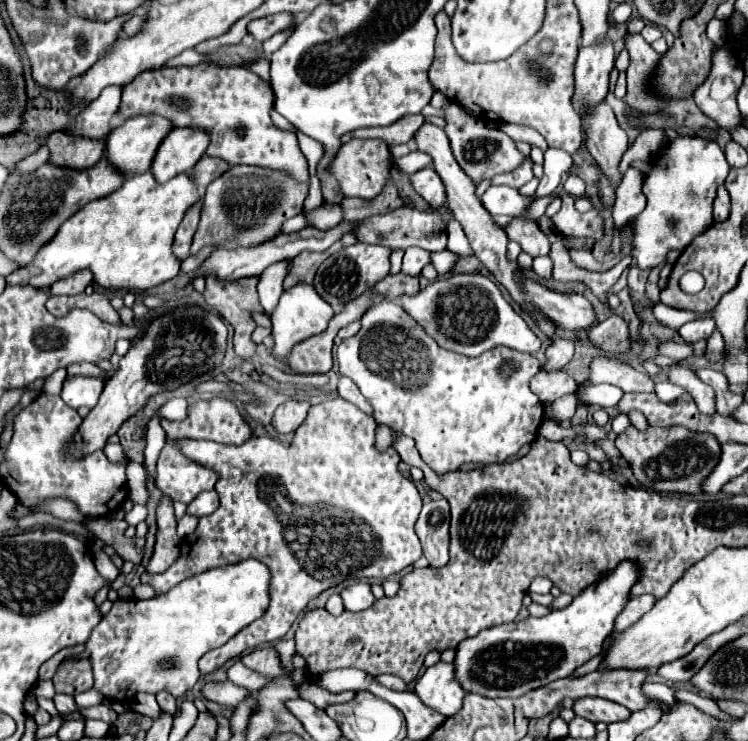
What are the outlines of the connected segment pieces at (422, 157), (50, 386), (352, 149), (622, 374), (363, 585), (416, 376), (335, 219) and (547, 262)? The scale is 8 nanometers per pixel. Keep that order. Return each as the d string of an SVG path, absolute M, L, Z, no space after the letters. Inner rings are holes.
M415 150L415 152L409 152L407 156L399 158L399 160L397 160L397 166L399 166L399 170L403 170L405 174L413 174L415 170L421 170L421 168L425 168L425 166L431 166L431 158L429 158L425 152Z
M65 368L56 370L53 374L45 379L43 392L47 394L60 395L62 390L62 381L67 377Z
M351 140L343 144L331 164L331 172L341 184L345 196L357 196L363 200L373 200L379 196L389 182L389 148L383 140Z
M599 356L593 360L589 380L583 386L593 386L593 384L615 384L623 392L653 392L655 386L649 374L639 372L607 356Z
M357 582L349 588L345 588L341 592L341 596L343 596L343 602L345 602L345 610L351 610L351 612L365 610L375 602L375 596L371 592L369 582Z
M383 300L363 314L361 330L341 342L337 360L339 374L351 378L373 406L377 424L411 436L423 462L439 476L463 464L505 462L537 438L543 406L529 390L529 380L541 370L541 362L531 354L499 346L479 358L467 358L439 348L399 304ZM383 354L393 356L387 358L391 364ZM503 364L513 366L515 372L503 376Z
M323 204L315 210L303 210L301 212L307 220L307 226L313 226L317 230L329 230L329 228L335 228L341 220L343 220L343 212L341 212L341 206L335 206L335 204Z
M537 256L533 258L533 272L539 276L539 278L551 278L551 272L553 272L553 262L549 256Z

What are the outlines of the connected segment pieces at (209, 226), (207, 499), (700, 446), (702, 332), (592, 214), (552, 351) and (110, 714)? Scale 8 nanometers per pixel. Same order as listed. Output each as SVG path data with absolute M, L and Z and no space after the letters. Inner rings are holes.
M231 166L229 172L207 186L191 254L197 254L207 244L219 248L237 248L271 240L275 234L279 234L279 228L285 220L303 210L307 190L307 184L293 182L285 172L255 166Z
M215 490L209 492L201 492L189 506L187 512L193 516L209 516L219 508L219 496Z
M629 426L615 440L621 456L631 466L635 480L655 492L699 494L699 484L719 462L721 444L713 434L687 432L687 428L647 428L645 432Z
M695 320L695 322L683 324L679 328L679 334L687 342L697 342L697 340L709 340L713 330L715 330L715 322L713 320Z
M563 194L561 200L563 200L561 210L551 218L555 224L555 230L561 236L593 238L595 242L599 242L603 238L603 216L601 216L601 212L595 208L591 208L585 214L577 212L573 206L571 194Z
M555 336L553 342L551 342L551 346L547 346L547 350L545 350L545 356L547 356L545 370L547 372L561 370L573 358L573 348L575 348L575 344L571 340Z
M97 704L97 706L91 706L91 708L79 708L79 712L81 712L81 716L85 720L97 718L97 720L103 720L107 724L113 724L115 718L117 718L117 714L109 706L105 706L105 704Z

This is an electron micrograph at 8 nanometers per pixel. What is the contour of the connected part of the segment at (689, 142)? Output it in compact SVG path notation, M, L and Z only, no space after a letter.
M677 136L651 158L651 164L653 164L653 170L645 176L645 182L643 182L643 192L647 196L647 208L637 216L633 224L635 234L633 234L631 256L637 260L639 268L655 268L663 264L669 250L685 250L687 244L691 244L695 236L699 236L705 228L713 224L715 192L725 182L731 170L717 142L701 138L701 136Z

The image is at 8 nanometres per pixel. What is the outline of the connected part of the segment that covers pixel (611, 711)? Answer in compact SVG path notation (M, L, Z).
M579 698L573 704L573 712L581 718L591 720L593 724L597 722L613 724L613 722L627 720L627 716L631 716L631 712L625 706L605 698Z

